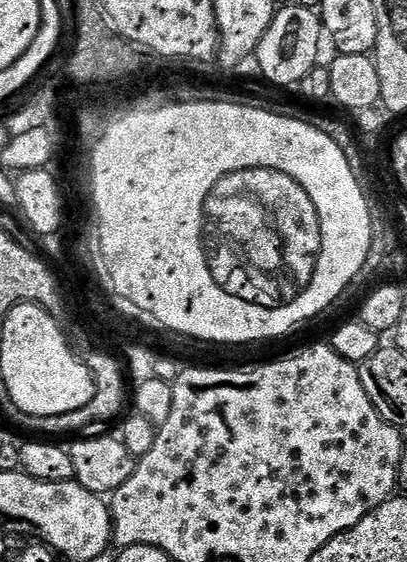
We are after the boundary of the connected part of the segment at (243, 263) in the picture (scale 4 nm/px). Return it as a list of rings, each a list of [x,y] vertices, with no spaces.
[[[266,163],[222,171],[198,203],[198,247],[202,247],[206,275],[222,295],[230,295],[246,307],[258,307],[258,311],[294,307],[310,291],[310,191],[306,191],[306,183],[298,175],[290,175],[282,167],[266,167]]]

